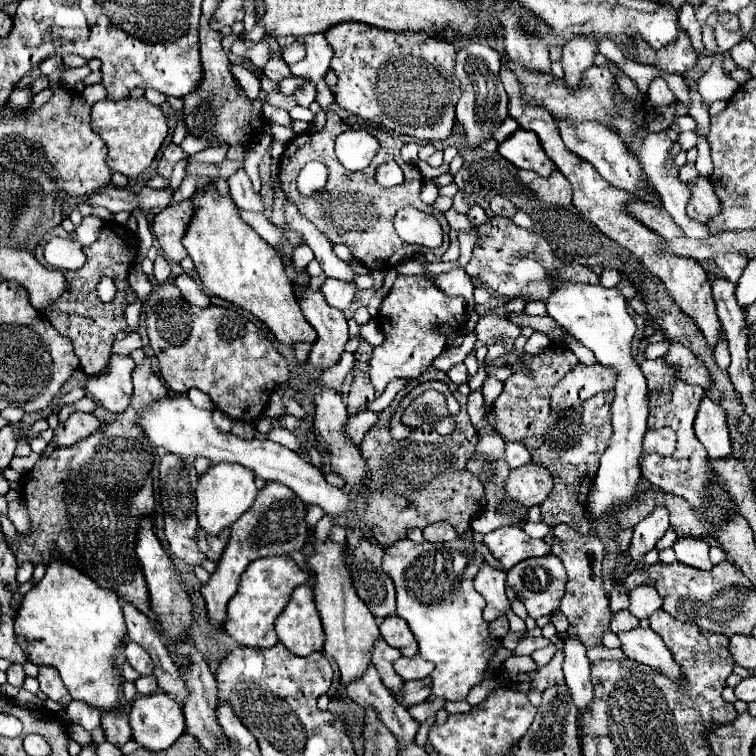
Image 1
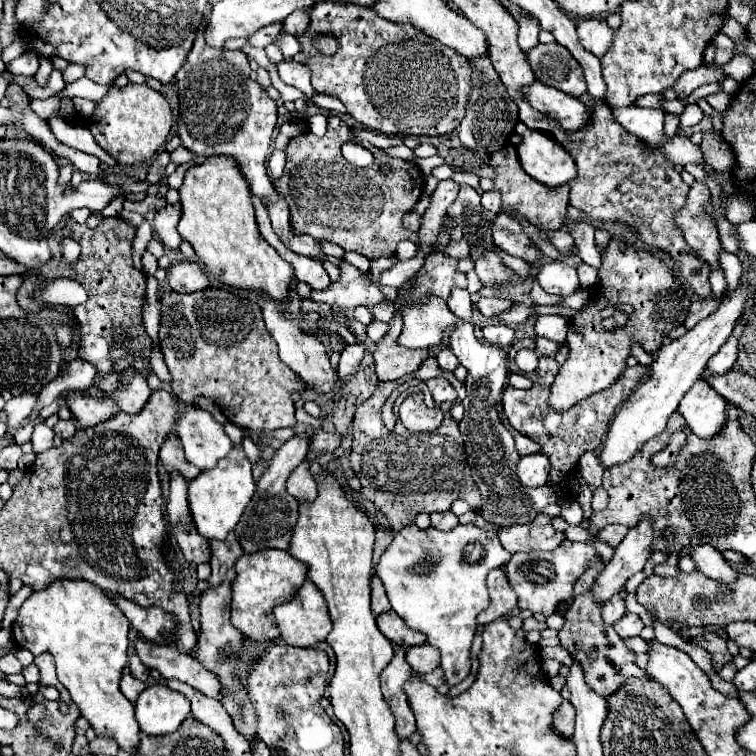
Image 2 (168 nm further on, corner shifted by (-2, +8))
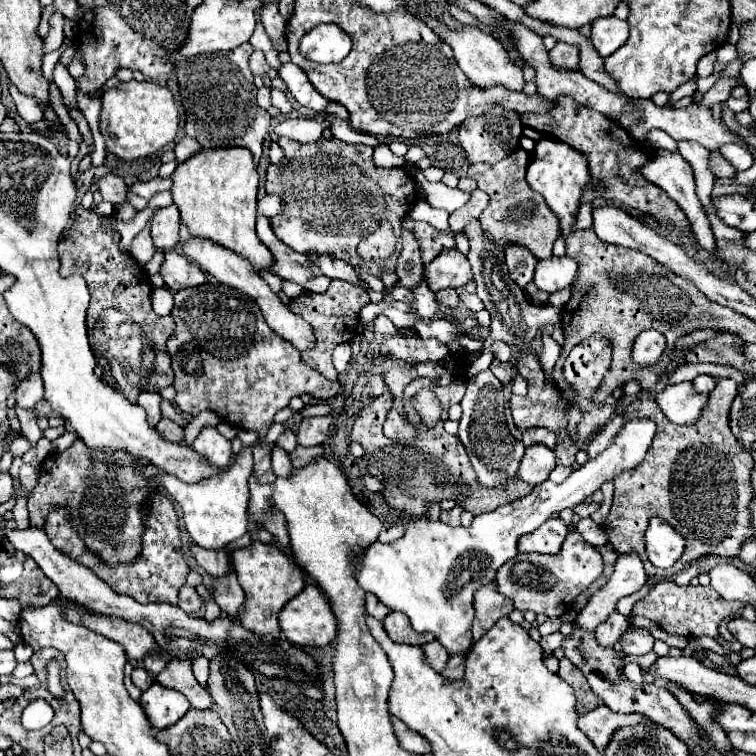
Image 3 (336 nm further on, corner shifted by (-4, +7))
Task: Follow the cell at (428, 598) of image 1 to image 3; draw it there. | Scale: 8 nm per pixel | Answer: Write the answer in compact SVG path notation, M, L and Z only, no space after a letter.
M628 419L614 443L598 457L586 461L580 469L556 485L550 479L536 485L528 495L514 503L502 505L490 513L472 519L470 527L450 527L442 521L432 521L426 515L410 519L406 533L394 543L374 541L362 553L362 563L356 569L356 581L366 593L374 593L388 609L402 611L410 617L416 631L430 631L450 655L468 653L472 645L472 595L494 581L496 571L518 553L518 539L524 533L538 529L554 513L582 503L604 481L612 481L626 469L640 465L656 433L656 423L650 419Z

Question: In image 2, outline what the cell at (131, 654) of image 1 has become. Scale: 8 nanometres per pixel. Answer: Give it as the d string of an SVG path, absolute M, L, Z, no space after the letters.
M134 654L134 656L130 658L130 672L132 672L132 676L136 676L136 678L142 680L142 682L146 682L148 676L150 676L150 668L146 668L146 666L140 662L138 654Z

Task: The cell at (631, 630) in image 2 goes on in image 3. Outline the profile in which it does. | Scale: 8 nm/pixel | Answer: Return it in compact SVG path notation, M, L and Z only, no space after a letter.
M638 629L638 631L622 635L622 651L628 657L646 655L652 651L652 647L654 647L654 637L648 631Z

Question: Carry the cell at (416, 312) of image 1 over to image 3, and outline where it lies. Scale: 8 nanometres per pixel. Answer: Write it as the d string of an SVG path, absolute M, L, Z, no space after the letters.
M444 249L430 265L424 267L424 281L430 291L440 291L446 287L462 287L472 279L470 263L458 249Z

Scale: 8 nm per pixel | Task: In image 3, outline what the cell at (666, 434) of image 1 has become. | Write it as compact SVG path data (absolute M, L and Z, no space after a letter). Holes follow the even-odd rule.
M716 377L716 387L708 395L707 405L700 419L696 421L696 425L674 425L672 421L668 421L668 417L662 415L662 409L652 399L636 399L626 407L628 418L636 416L652 419L656 423L656 435L644 461L634 469L628 469L626 473L620 473L618 477L614 477L614 487L616 487L614 501L612 501L604 531L608 535L610 545L614 545L618 553L636 553L642 559L648 579L672 577L678 571L686 569L692 559L698 559L702 555L734 557L740 553L742 543L748 537L754 537L752 525L748 521L748 501L754 497L752 483L750 483L754 461L750 453L744 453L744 449L740 449L740 443L736 441L736 437L732 437L732 431L728 429L728 407L732 405L732 397L736 397L736 393L738 393L738 383L734 379ZM650 517L662 517L686 539L684 553L666 571L656 569L652 563L648 563L648 557L644 553L644 529L648 527Z

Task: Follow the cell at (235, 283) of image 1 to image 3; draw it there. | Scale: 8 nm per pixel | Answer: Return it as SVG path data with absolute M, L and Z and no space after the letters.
M242 147L228 149L202 149L184 163L178 163L172 173L172 199L180 211L182 223L192 235L208 237L234 253L246 257L258 271L268 269L272 253L260 245L256 237L256 191L258 191L258 171L252 153Z

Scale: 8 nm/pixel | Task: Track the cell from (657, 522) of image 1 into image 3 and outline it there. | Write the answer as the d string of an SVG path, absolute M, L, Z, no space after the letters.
M620 555L616 561L614 575L608 579L608 583L590 597L588 605L578 613L576 627L582 631L596 631L600 623L604 623L610 613L616 611L616 603L636 593L646 583L646 573L640 557L632 555Z

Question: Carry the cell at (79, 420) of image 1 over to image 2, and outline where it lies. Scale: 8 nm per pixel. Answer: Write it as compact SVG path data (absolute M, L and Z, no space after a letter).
M70 418L70 420L58 420L56 426L54 426L54 432L60 436L60 438L72 438L74 432L76 432L76 420Z

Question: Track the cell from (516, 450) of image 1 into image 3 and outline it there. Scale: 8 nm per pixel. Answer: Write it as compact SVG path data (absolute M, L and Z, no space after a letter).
M532 427L532 429L528 429L528 431L522 435L522 443L524 443L526 447L530 447L530 445L534 445L534 443L542 443L542 445L554 449L554 447L556 447L556 433L552 433L552 431L546 429L546 427Z

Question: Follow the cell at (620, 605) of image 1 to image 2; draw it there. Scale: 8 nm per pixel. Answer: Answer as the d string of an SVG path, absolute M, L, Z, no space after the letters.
M614 594L602 608L602 618L606 624L614 624L616 620L620 620L626 614L626 602L622 600L620 594Z

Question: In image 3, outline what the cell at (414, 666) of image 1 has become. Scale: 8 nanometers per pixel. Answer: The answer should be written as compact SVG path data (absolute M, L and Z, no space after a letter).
M434 639L434 641L430 641L430 643L424 643L422 649L424 649L424 653L426 653L426 661L428 661L436 671L442 671L442 669L446 667L450 655L448 655L448 651L440 645L440 641Z

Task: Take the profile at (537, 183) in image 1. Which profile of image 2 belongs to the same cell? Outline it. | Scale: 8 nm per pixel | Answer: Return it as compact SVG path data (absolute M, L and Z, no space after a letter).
M504 146L502 150L494 152L490 156L490 160L492 160L492 168L496 172L494 190L498 190L502 194L502 206L504 206L502 212L506 212L508 208L514 208L518 214L526 216L540 230L558 230L562 226L564 216L566 216L566 208L568 208L570 184L562 184L556 188L548 188L544 184L538 184L534 178L530 178L522 170L514 146Z

